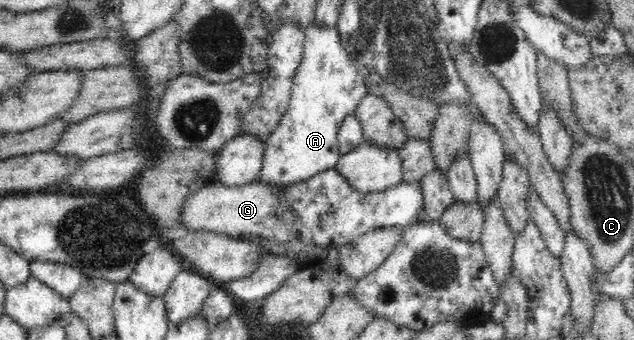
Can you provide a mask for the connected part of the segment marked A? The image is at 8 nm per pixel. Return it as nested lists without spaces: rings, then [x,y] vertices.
[[[313,20],[304,29],[304,34],[301,65],[299,65],[293,80],[287,111],[278,121],[277,127],[273,129],[265,145],[260,179],[273,184],[287,185],[304,182],[317,173],[334,169],[340,158],[338,131],[341,122],[349,115],[349,112],[356,111],[359,102],[368,93],[364,84],[365,77],[359,74],[349,52],[343,48],[337,26],[329,27]]]

